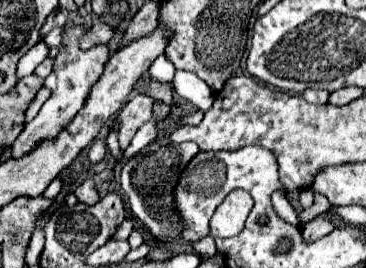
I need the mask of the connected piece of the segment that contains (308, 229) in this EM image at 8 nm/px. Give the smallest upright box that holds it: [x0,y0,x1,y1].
[301,218,333,244]

